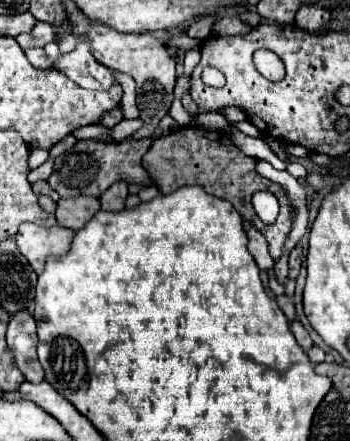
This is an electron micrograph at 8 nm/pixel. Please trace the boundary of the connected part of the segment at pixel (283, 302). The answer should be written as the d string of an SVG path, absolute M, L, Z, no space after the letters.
M283 294L283 296L277 296L275 300L277 300L279 308L283 310L283 314L287 316L287 320L289 320L289 322L293 322L297 316L295 316L295 308L293 308L293 302L291 302L291 298L287 298L287 296Z

